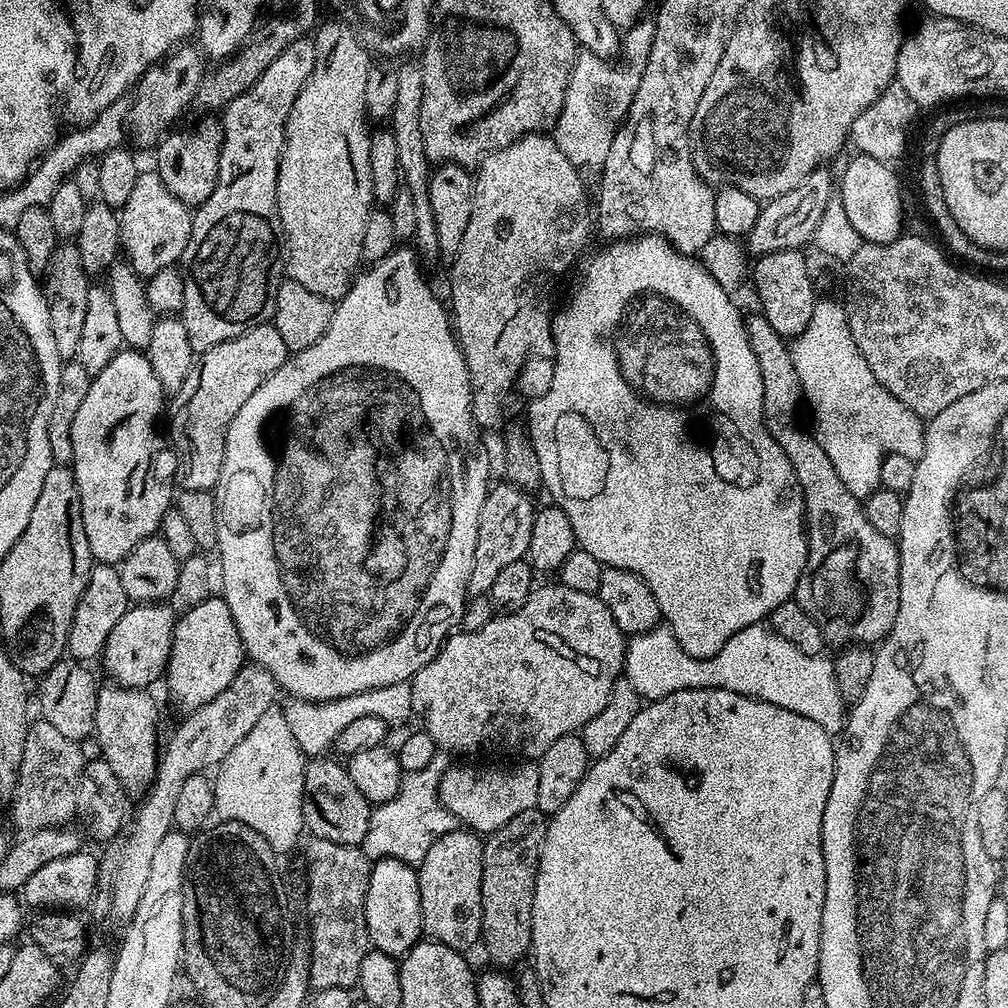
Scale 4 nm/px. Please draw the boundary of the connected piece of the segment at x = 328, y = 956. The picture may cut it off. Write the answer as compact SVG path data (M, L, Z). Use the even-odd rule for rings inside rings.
M318 839L311 843L308 848L308 983L316 990L352 990L360 982L358 970L362 966L362 958L366 958L370 951L364 903L372 864L359 847Z

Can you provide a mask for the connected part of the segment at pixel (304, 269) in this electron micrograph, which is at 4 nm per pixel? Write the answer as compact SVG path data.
M332 20L329 24L321 23L315 29L314 39L316 49L314 50L314 70L306 78L302 90L298 90L298 98L294 98L294 106L290 106L288 121L284 127L284 149L280 155L278 166L278 186L276 187L276 205L279 208L280 227L284 237L284 261L287 277L302 284L306 290L313 291L319 297L338 302L347 294L359 269L358 264L363 261L362 243L366 232L366 219L373 209L373 182L370 178L370 146L372 137L370 135L369 121L366 119L364 110L364 99L366 98L366 74L370 67L368 60L369 49L360 45L360 40L344 24Z

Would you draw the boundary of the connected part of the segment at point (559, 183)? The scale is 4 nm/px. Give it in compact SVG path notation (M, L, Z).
M532 132L529 136L518 138L510 146L502 150L489 152L478 165L474 176L476 189L474 202L470 210L470 226L466 226L466 235L462 237L462 246L458 246L458 254L450 262L452 268L452 304L450 300L450 319L454 325L456 339L460 342L460 349L464 352L464 361L470 374L472 387L472 418L481 429L499 429L505 423L504 407L512 396L512 390L517 387L517 380L524 364L533 357L551 357L555 353L554 338L552 337L552 295L556 292L556 283L572 268L572 263L580 256L580 251L588 244L588 235L594 232L594 216L588 213L588 192L584 189L581 169L571 164L566 154L555 144L553 137L548 134Z

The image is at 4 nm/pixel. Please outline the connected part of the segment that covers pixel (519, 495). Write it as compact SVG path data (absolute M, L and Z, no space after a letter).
M507 482L501 484L489 489L489 494L484 499L482 510L479 512L475 566L471 570L470 582L468 583L471 597L485 595L492 588L495 578L498 578L498 572L503 567L523 559L528 553L536 506L533 506L529 493L523 492L520 488Z

